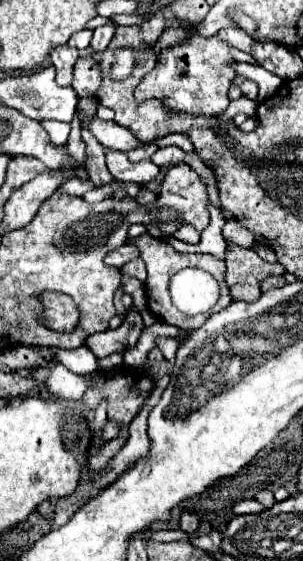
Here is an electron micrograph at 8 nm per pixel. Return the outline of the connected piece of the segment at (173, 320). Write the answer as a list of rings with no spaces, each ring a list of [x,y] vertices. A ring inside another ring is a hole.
[[[142,234],[142,236],[136,236],[136,238],[128,238],[126,244],[132,244],[140,250],[140,258],[146,262],[146,268],[148,268],[148,280],[146,280],[146,298],[148,298],[148,310],[162,322],[168,322],[168,324],[174,324],[178,328],[192,328],[192,316],[184,316],[182,312],[178,312],[172,302],[170,302],[170,294],[168,294],[168,282],[170,278],[182,270],[182,268],[188,268],[188,266],[194,266],[194,268],[202,268],[206,272],[210,272],[222,290],[226,290],[226,304],[232,302],[230,298],[230,290],[228,290],[228,284],[226,284],[226,264],[224,260],[218,260],[210,254],[182,254],[182,252],[176,252],[170,244],[166,244],[164,240],[158,240],[158,238],[152,238],[150,234]]]

